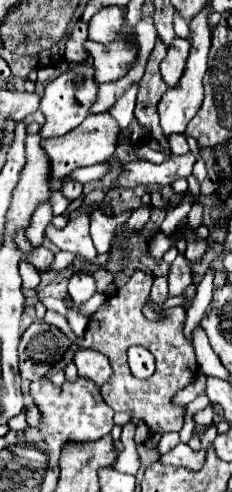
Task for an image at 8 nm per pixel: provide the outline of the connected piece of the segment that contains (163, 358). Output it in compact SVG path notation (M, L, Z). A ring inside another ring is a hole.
M135 269L133 275L129 277L129 281L117 291L117 295L107 297L107 301L99 307L99 315L91 315L83 337L77 337L71 331L67 319L55 311L47 310L43 321L59 327L77 347L95 349L95 351L107 355L109 361L111 361L111 367L113 367L113 375L101 387L101 395L103 395L105 403L117 413L119 411L131 413L131 421L135 425L139 425L139 421L143 421L149 427L151 435L155 435L155 433L165 435L169 431L181 431L183 429L185 407L175 405L173 397L175 397L177 391L185 389L197 377L199 367L197 367L197 361L195 361L193 343L183 333L183 329L185 329L185 309L181 309L181 307L163 309L161 317L157 321L149 321L143 315L143 307L149 301L151 285L153 285L153 275L149 275L141 269ZM131 345L147 347L155 355L157 369L145 381L135 379L129 365L127 365L127 349Z

